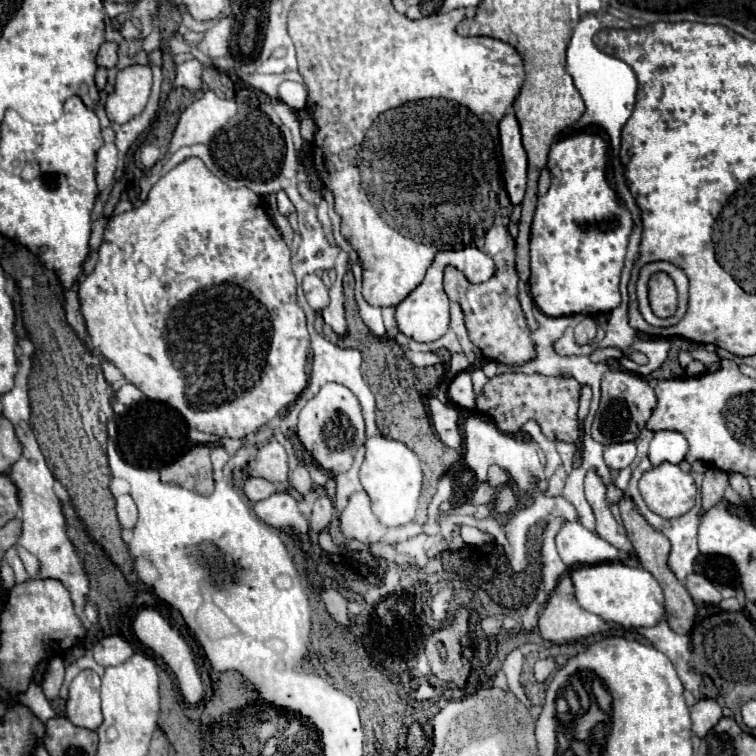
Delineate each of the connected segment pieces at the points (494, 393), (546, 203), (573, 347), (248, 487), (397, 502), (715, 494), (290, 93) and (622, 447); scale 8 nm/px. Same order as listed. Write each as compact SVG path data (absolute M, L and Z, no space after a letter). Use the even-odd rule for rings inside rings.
M506 372L488 380L482 396L476 398L476 408L490 416L504 434L516 434L526 420L536 420L546 438L576 442L576 438L580 438L580 422L576 416L578 398L580 384L574 378L562 378L560 386L558 376ZM544 388L550 388L550 392L544 392Z
M574 134L558 140L550 150L548 170L552 184L550 190L538 198L530 234L530 288L522 280L518 284L518 298L526 322L532 330L536 330L538 324L532 316L532 300L546 316L596 314L612 310L608 318L608 330L600 346L626 350L636 338L636 330L628 321L627 286L632 264L638 258L642 222L634 222L632 230L630 212L616 200L616 192L606 182L606 142L600 136ZM600 222L616 222L616 226L602 230Z
M568 328L566 334L556 342L556 352L558 354L566 354L566 356L570 356L570 354L590 354L592 350L594 350L592 344L586 344L586 346L578 346L576 344L572 328Z
M248 478L244 484L244 494L252 504L272 496L274 492L276 492L276 486L264 478Z
M372 436L366 440L366 458L360 468L360 480L372 500L372 510L384 526L404 526L414 520L418 498L422 490L422 468L418 456L402 442L388 440L384 436Z
M708 468L704 474L704 482L702 482L702 508L700 508L700 516L704 516L712 506L716 506L722 496L724 490L728 486L728 474L716 468Z
M286 80L278 86L278 98L296 110L302 110L306 106L306 98L308 98L306 86L300 82L288 82Z
M620 442L610 444L604 448L604 460L610 470L622 470L630 466L636 458L636 444L634 442Z

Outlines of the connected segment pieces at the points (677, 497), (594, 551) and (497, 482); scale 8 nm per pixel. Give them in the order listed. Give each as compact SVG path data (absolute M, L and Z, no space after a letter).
M664 462L644 472L638 488L648 508L662 518L682 516L696 504L694 478L676 464Z
M566 522L556 536L556 546L562 562L568 568L592 566L602 562L620 562L628 566L640 566L638 558L624 552L610 542L602 540L596 532L586 530L580 522Z
M492 464L492 466L488 468L488 484L492 484L494 488L502 488L502 486L506 486L508 482L510 482L510 476L508 476L500 466Z

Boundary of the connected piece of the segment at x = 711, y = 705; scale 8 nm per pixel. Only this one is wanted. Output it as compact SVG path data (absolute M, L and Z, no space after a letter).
M700 698L694 706L690 706L692 716L692 732L698 738L704 738L708 730L722 718L722 708L712 698Z

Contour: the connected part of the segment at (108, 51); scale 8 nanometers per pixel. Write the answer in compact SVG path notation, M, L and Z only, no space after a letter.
M106 42L98 50L96 64L104 66L104 68L114 68L116 66L116 58L118 58L118 46L114 42Z

